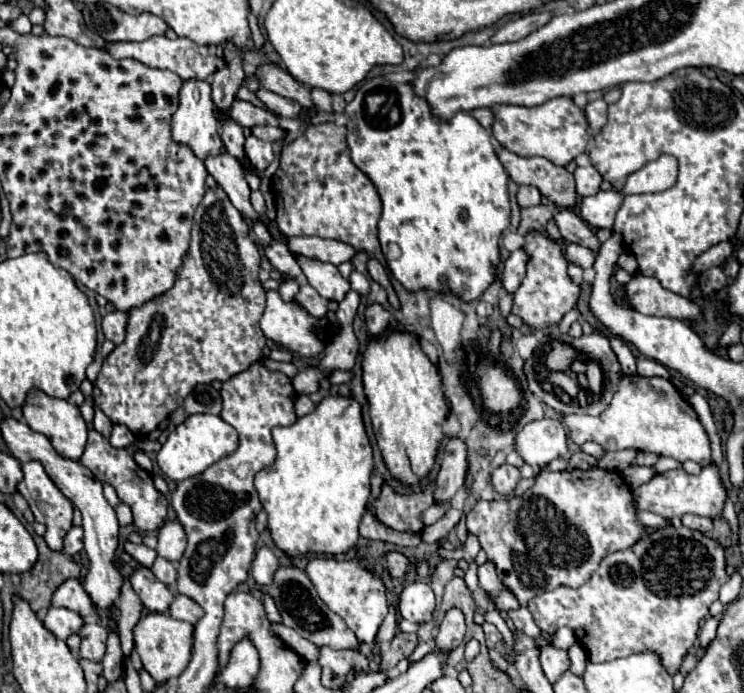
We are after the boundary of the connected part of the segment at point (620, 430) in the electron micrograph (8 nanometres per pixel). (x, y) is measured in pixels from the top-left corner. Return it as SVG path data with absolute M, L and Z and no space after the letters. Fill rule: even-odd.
M624 377L620 381L620 389L614 395L612 403L598 415L566 415L566 427L570 429L570 439L576 445L584 445L586 441L594 441L604 447L604 451L650 451L664 457L674 457L680 463L696 461L702 467L712 465L710 439L698 421L696 411L688 401L680 395L680 391L662 377Z

